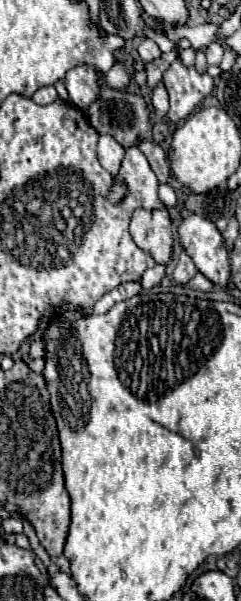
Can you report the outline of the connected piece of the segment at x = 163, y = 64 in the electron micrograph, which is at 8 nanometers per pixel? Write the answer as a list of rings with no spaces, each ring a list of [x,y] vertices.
[[[173,49],[170,53],[162,54],[161,58],[149,62],[146,65],[146,85],[150,95],[152,95],[155,87],[162,79],[162,74],[170,67],[171,63],[178,57],[179,53],[176,49]]]

